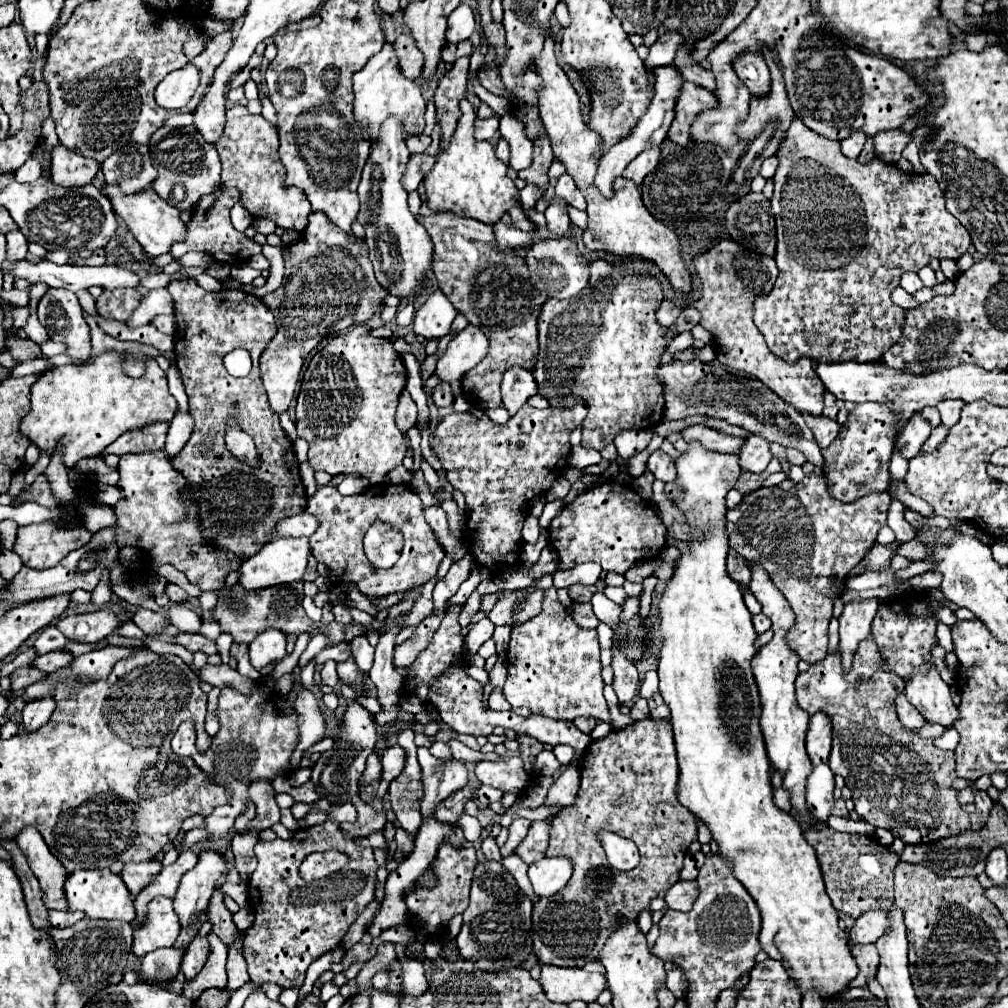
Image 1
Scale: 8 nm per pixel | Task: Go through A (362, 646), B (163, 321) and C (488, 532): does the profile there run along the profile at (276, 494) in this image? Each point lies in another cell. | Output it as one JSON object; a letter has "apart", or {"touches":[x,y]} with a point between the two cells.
{"A":"apart","B":{"touches":[176,324]},"C":"apart"}

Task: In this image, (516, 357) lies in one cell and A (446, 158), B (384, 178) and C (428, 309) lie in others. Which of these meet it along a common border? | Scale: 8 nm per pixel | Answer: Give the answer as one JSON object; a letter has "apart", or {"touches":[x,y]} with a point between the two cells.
{"A":{"touches":[463,216]},"B":{"touches":[430,239]},"C":{"touches":[448,299]}}

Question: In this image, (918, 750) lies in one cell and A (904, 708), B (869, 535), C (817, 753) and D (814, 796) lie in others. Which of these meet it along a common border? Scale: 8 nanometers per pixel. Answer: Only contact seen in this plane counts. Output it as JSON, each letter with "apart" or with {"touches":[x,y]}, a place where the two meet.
{"A":{"touches":[899,717]},"B":{"touches":[819,660]},"C":{"touches":[831,729]},"D":{"touches":[830,768]}}

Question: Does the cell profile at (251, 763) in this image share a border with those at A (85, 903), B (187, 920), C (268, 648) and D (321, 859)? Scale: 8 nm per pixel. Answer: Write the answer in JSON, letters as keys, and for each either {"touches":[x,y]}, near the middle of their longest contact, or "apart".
{"A":{"touches":[135,910]},"B":{"touches":[195,867]},"C":{"touches":[264,689]},"D":"apart"}

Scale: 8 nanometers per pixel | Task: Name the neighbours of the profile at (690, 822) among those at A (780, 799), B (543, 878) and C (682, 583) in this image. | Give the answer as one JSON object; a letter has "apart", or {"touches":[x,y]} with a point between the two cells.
{"A":"apart","B":{"touches":[567,881]},"C":{"touches":[679,776]}}

